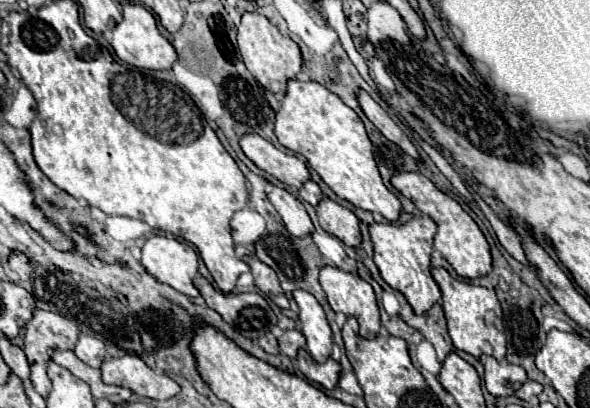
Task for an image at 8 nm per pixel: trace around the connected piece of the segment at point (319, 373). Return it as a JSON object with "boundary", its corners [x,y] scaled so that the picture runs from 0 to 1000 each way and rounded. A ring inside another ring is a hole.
{"boundary":[[[505,858],[505,873],[498,882],[498,892],[505,897],[505,907],[525,931],[536,936],[556,956],[563,956],[573,941],[576,926],[576,892],[563,877],[556,877],[549,892],[539,892],[525,877],[525,868],[519,858]]]}

